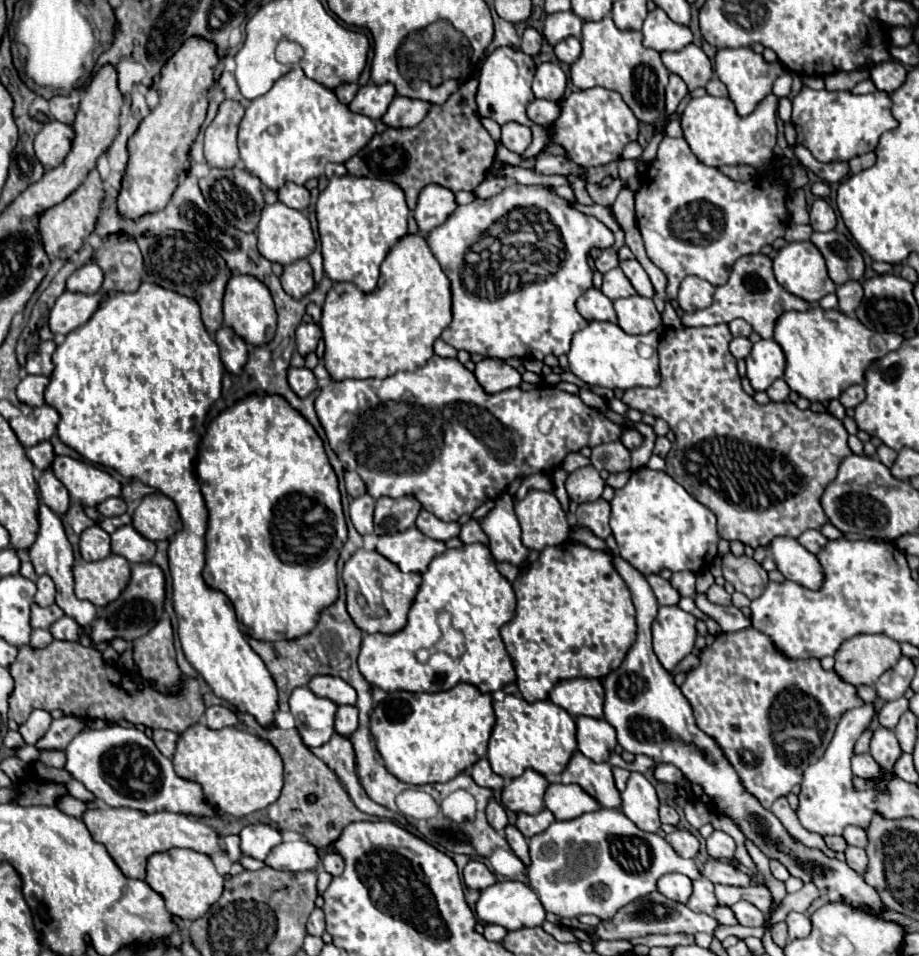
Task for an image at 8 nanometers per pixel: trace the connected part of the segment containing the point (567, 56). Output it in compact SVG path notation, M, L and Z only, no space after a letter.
M566 38L566 40L562 40L560 44L554 46L554 52L556 52L556 56L558 56L560 62L574 64L580 58L582 46L580 46L580 40L578 38Z

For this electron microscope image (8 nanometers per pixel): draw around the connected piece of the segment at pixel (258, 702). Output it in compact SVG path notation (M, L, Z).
M144 282L132 294L118 292L116 296L106 298L84 326L66 336L64 344L56 348L52 360L56 368L50 376L44 400L60 414L58 438L94 464L114 468L126 478L140 478L140 482L160 490L178 506L182 530L170 540L168 558L174 584L178 636L186 660L218 698L236 706L240 712L254 716L262 728L272 728L278 712L276 684L262 658L242 636L234 608L230 606L226 594L208 588L202 580L208 510L200 492L196 456L198 442L204 434L206 414L220 398L224 366L212 334L200 320L200 306L192 298Z

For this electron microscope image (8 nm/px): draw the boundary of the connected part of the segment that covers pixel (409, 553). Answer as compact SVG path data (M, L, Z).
M412 526L404 532L380 536L376 550L384 558L394 562L402 572L422 574L426 572L432 558L446 550L446 544L424 536L416 526Z

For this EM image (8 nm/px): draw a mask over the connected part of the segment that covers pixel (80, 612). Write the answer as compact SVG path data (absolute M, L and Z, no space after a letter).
M40 504L40 532L38 532L36 542L30 546L28 556L30 556L30 562L34 564L36 574L48 574L54 580L54 584L56 584L56 604L64 610L64 614L74 618L78 622L78 626L88 628L96 618L96 608L94 608L92 602L76 598L76 594L74 594L74 578L72 578L72 564L74 564L72 546L70 546L70 542L66 538L60 516L54 514L44 504Z

